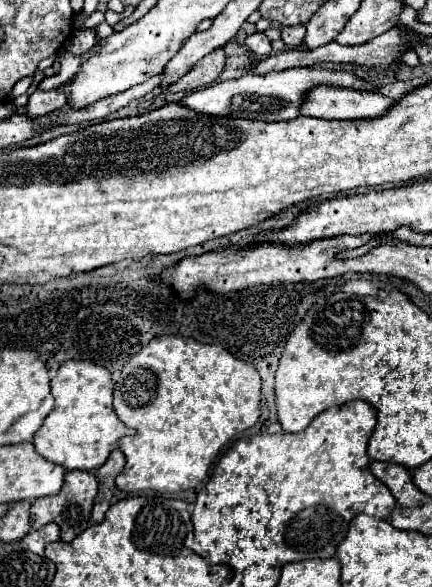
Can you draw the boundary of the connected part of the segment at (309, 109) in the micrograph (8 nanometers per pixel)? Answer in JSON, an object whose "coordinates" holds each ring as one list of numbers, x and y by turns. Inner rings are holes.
{"coordinates":[[319,86,303,96,299,112,301,116,325,120,355,120,383,116,389,106,393,106,393,100,379,92]]}

